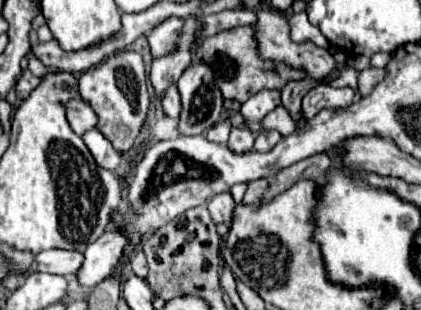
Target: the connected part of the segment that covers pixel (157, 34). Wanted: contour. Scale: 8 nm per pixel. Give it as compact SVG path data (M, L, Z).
M168 17L160 25L156 25L148 35L152 55L162 57L166 53L172 53L176 43L178 43L180 29L182 29L182 19L180 17Z

